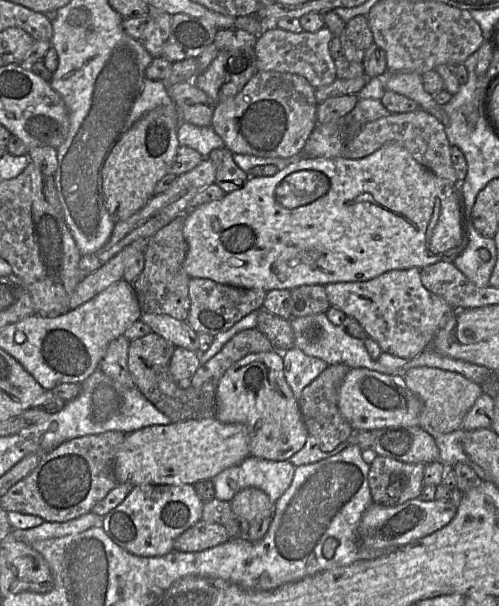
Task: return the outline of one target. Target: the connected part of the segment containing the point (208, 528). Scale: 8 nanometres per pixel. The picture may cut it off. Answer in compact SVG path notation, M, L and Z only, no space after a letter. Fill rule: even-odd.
M201 519L175 539L173 550L180 552L203 551L223 544L229 539L225 526Z

